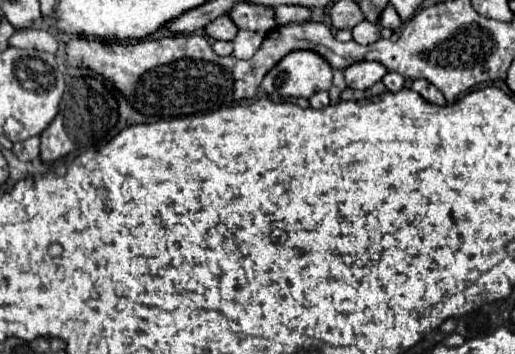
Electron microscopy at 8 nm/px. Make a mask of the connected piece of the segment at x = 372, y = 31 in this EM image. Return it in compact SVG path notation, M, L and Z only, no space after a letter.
M362 20L358 26L352 28L352 36L354 36L354 42L366 46L380 38L380 28L368 20Z

